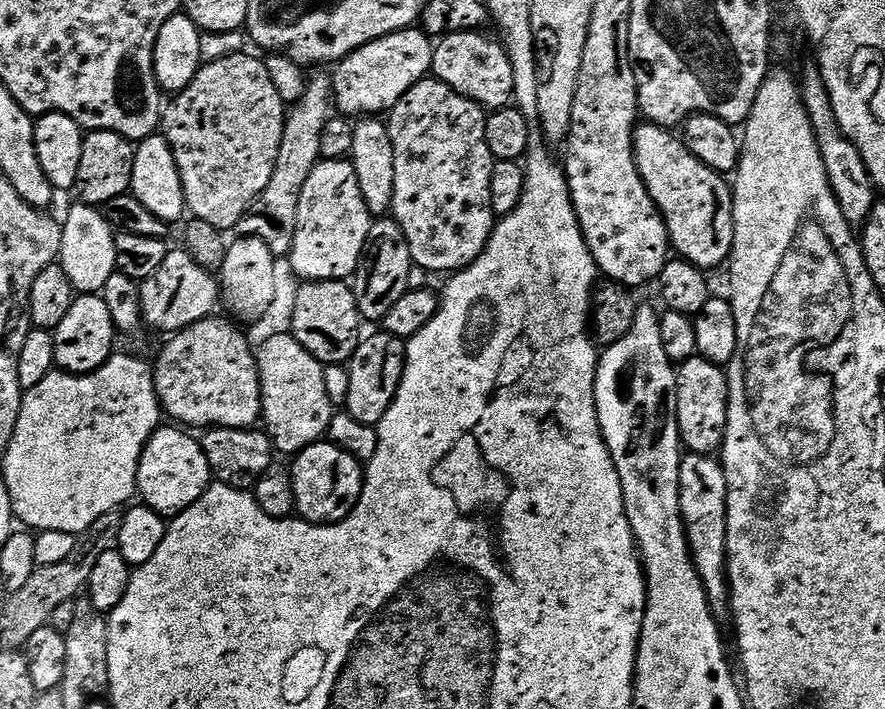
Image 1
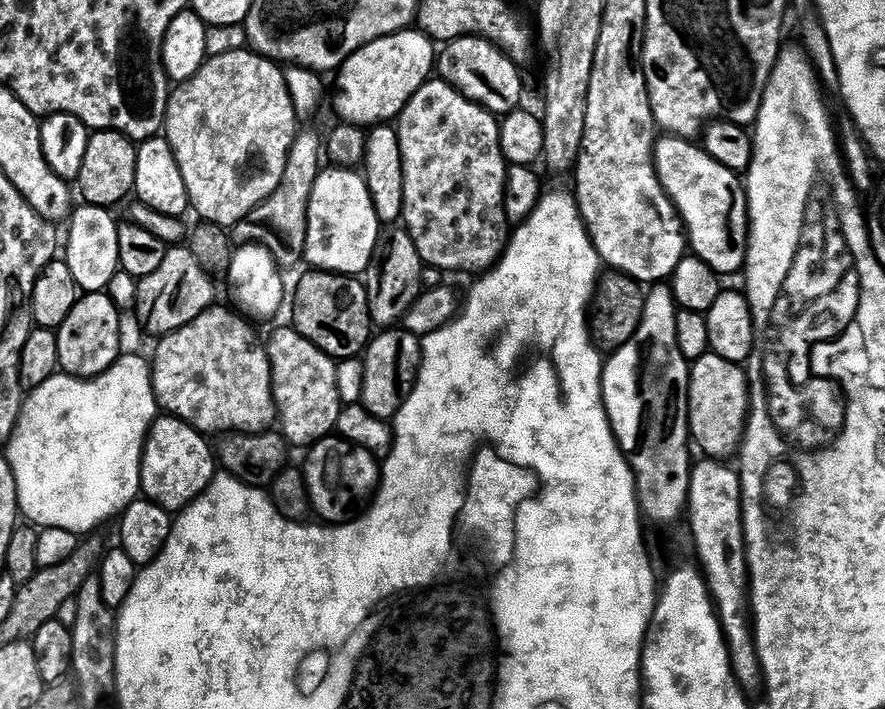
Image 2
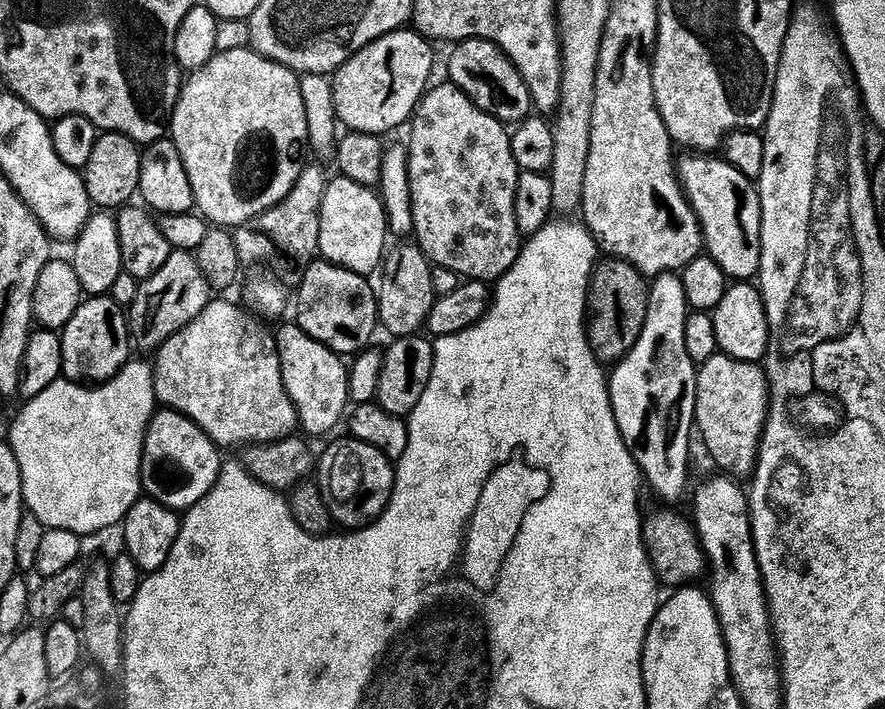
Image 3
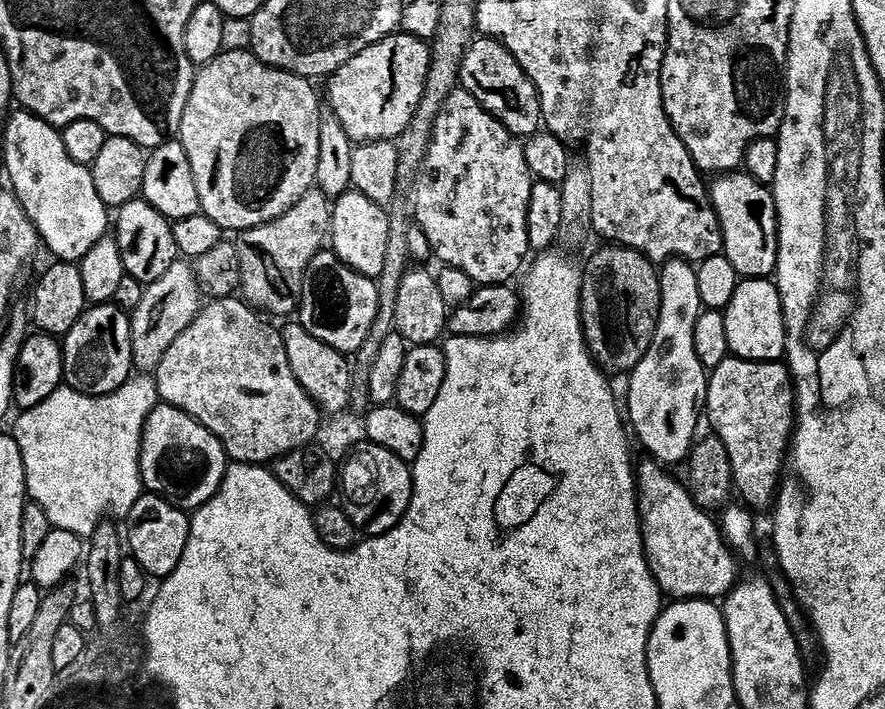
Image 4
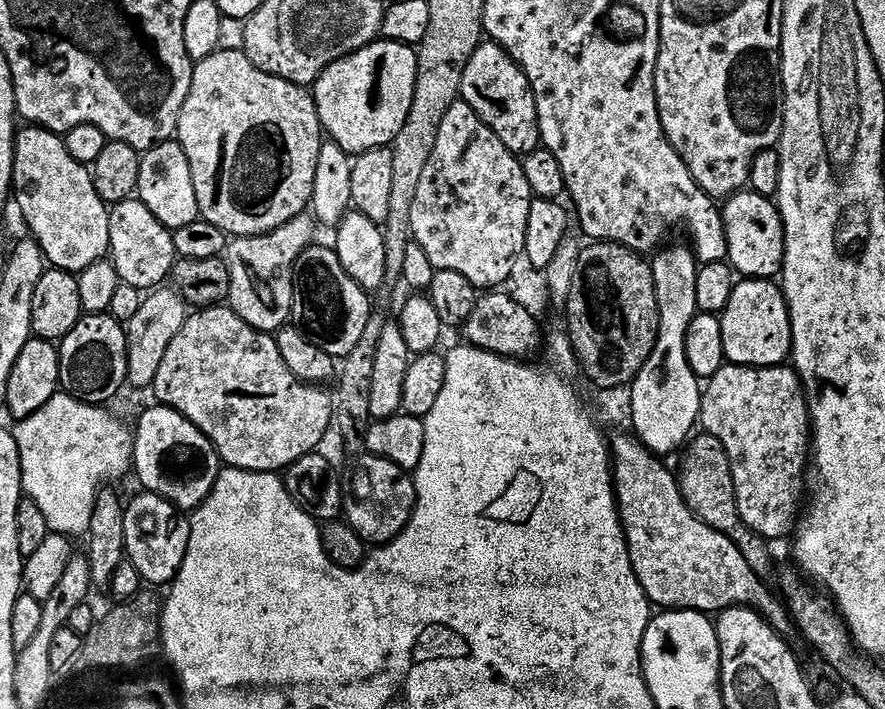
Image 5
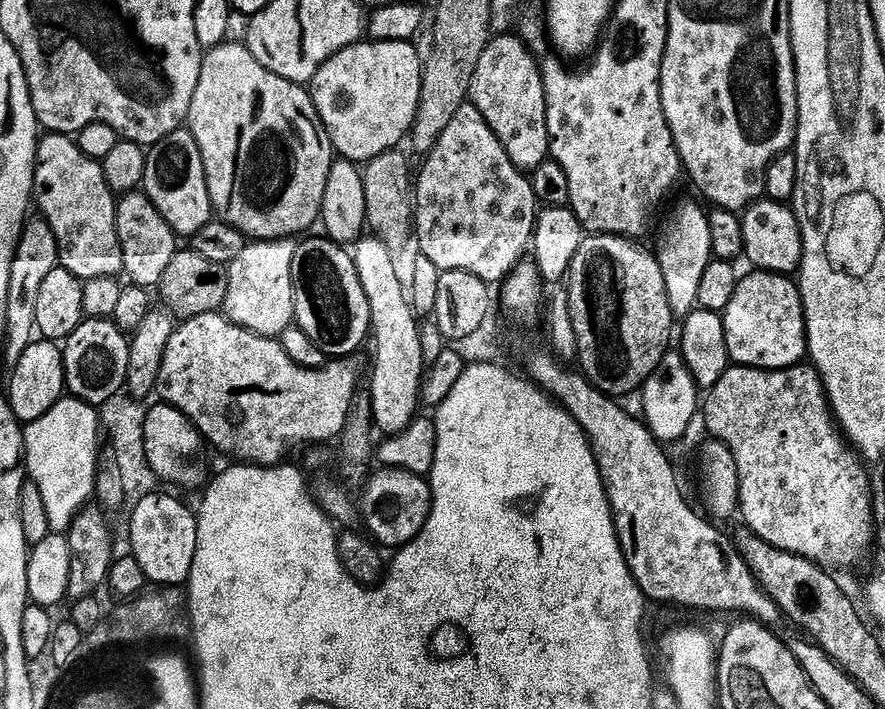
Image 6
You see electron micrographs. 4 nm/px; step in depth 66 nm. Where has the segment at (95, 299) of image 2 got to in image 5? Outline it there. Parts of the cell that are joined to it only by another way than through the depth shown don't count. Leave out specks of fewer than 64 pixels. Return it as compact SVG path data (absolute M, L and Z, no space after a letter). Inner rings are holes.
M84 314L80 321L59 341L60 353L60 388L75 400L83 404L97 406L107 405L128 384L128 334L123 323L112 317L112 314Z

